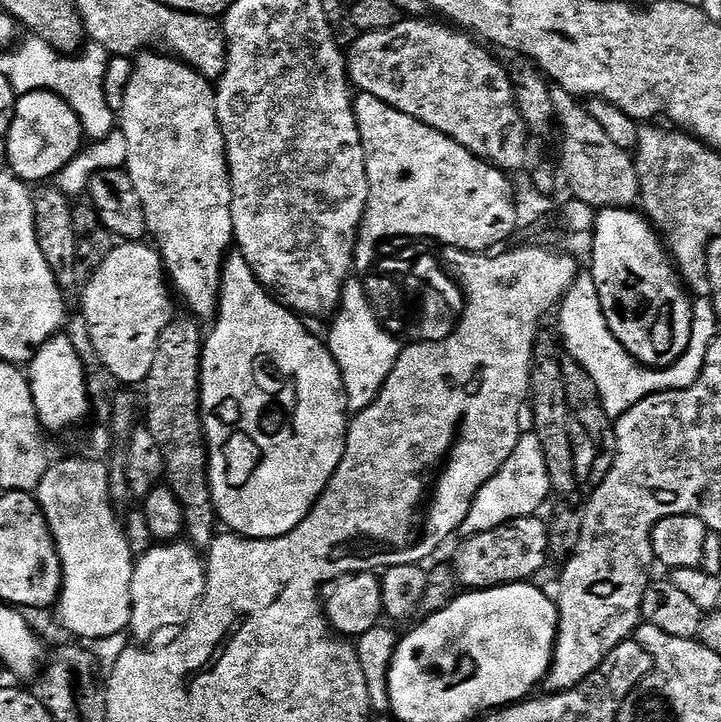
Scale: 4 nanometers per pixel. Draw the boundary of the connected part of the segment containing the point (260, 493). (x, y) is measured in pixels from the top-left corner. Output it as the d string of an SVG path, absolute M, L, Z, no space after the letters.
M232 254L225 259L224 266L220 270L218 315L211 325L212 333L207 333L203 341L203 352L200 356L200 364L203 368L200 376L200 414L208 448L209 490L212 491L212 505L216 515L225 529L235 532L238 536L248 536L251 540L269 540L285 536L290 534L290 530L294 530L294 526L298 526L298 522L305 520L312 507L318 502L318 498L328 489L330 478L338 470L348 445L350 413L342 374L334 362L332 351L329 350L327 343L321 337L319 340L303 323L307 324L256 279L254 270L250 270L244 256Z

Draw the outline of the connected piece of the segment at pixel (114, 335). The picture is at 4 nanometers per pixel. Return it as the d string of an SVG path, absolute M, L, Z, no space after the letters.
M120 242L113 247L111 254L106 257L104 261L91 273L92 276L88 280L88 285L84 288L84 324L88 327L88 340L92 343L92 348L96 351L98 359L104 363L104 368L113 376L116 380L121 380L121 385L132 386L128 384L136 384L136 386L143 385L150 374L150 368L154 363L154 356L156 347L158 346L159 336L164 330L166 330L169 323L174 320L174 314L172 314L172 296L170 291L169 281L166 279L166 273L164 271L164 259L160 256L159 251L151 243L148 242Z

